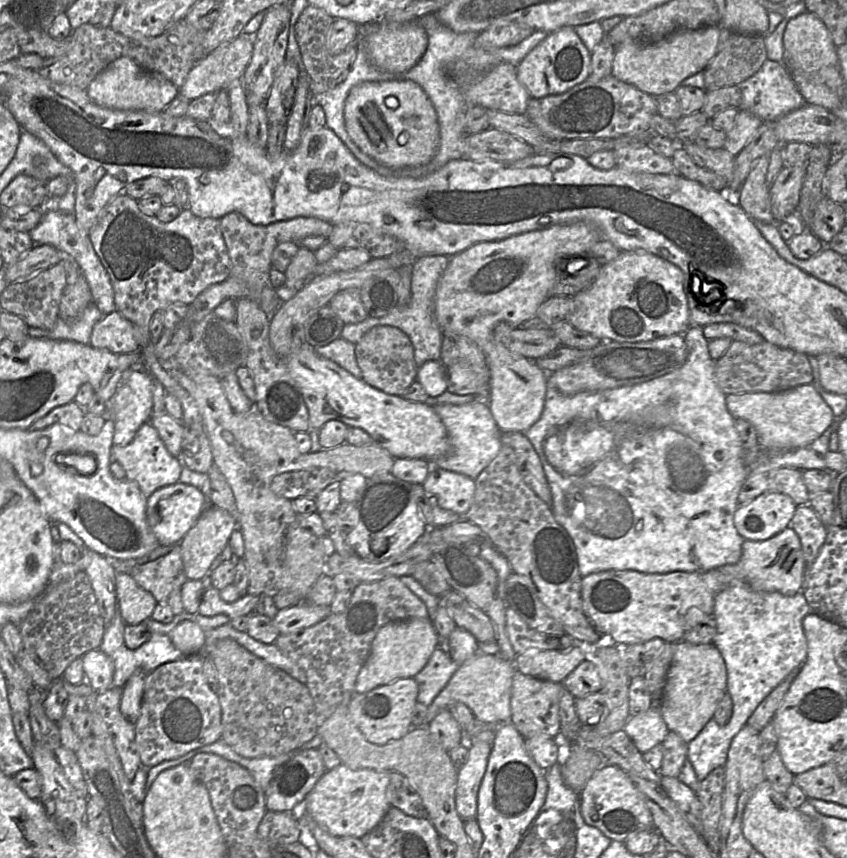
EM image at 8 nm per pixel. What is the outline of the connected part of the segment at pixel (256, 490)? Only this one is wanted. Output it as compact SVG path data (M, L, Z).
M187 375L195 385L195 399L202 415L202 424L209 439L214 465L226 478L237 504L237 521L244 538L244 561L248 568L249 588L247 593L274 596L280 590L290 590L302 597L303 601L315 582L324 574L326 555L320 538L302 529L297 523L297 513L292 500L274 494L270 485L272 479L286 472L308 468L329 468L338 475L361 474L371 478L377 474L391 472L395 458L375 442L354 446L343 443L332 449L322 449L314 453L301 453L294 435L287 427L278 425L264 418L255 408L246 413L236 413L220 383L220 378L213 375Z

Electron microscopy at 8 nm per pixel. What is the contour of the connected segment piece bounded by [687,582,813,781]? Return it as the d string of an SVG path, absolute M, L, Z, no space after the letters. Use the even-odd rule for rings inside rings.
M744 582L732 583L716 594L713 617L717 632L713 644L720 652L726 666L727 692L732 700L732 716L729 722L720 726L712 718L701 732L688 743L687 759L691 763L697 779L704 780L718 767L726 764L732 739L738 734L759 704L797 667L801 667L807 657L807 639L802 620L813 613L804 595L799 591L792 596L779 592L755 591Z

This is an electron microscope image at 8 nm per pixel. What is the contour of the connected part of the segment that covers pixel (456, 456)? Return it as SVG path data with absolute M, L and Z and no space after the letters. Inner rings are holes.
M474 399L463 405L432 405L445 425L450 442L447 455L429 461L434 468L460 473L475 480L480 473L498 456L503 444L502 431L495 422L488 403Z

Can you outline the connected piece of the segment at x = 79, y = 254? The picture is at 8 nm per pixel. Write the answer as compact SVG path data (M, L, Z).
M56 208L45 209L41 222L29 232L35 244L50 244L60 250L65 256L70 256L78 263L92 293L93 303L103 315L116 311L114 288L110 276L98 257L88 232L79 228L75 214L63 213Z

